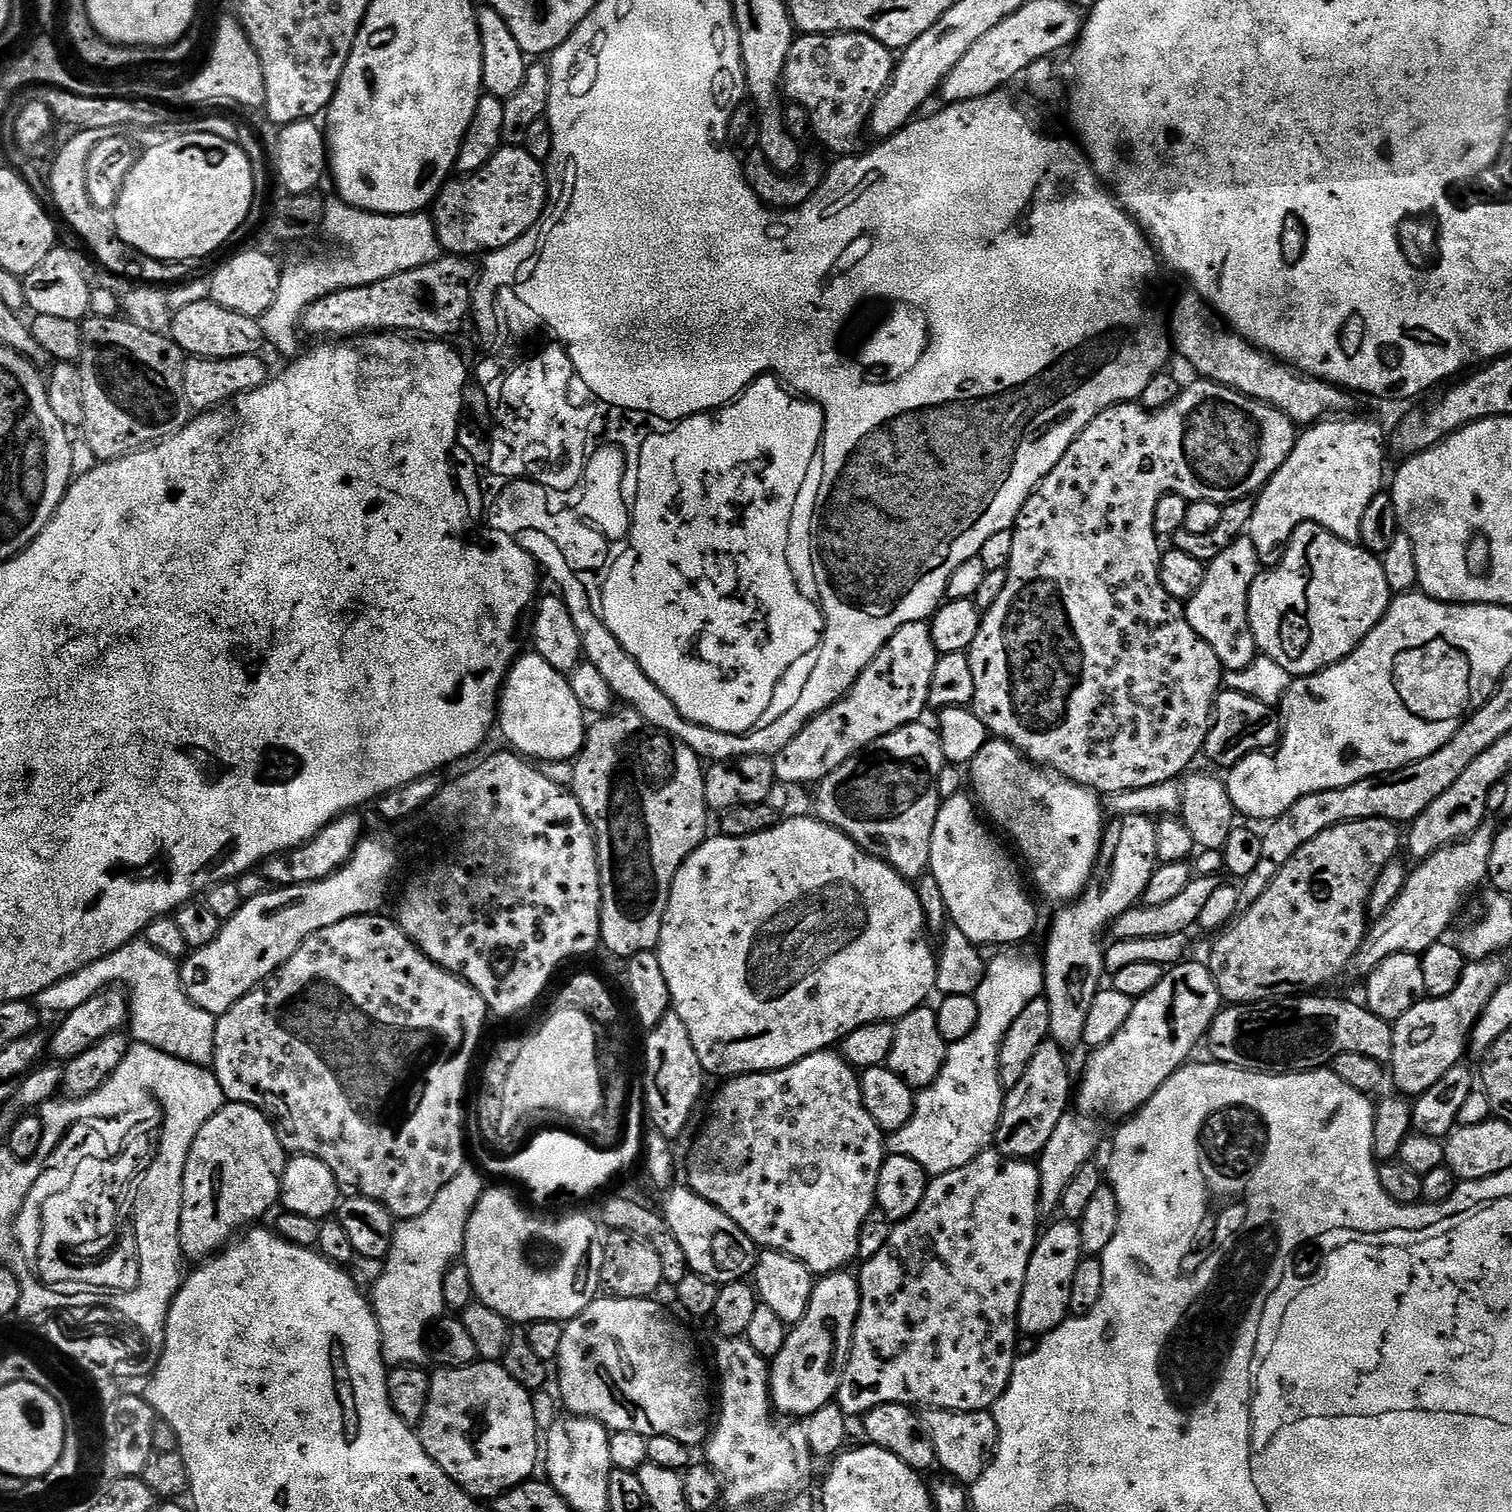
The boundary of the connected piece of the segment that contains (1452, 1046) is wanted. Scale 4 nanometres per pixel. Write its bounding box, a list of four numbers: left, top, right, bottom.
[1390,959,1510,1097]

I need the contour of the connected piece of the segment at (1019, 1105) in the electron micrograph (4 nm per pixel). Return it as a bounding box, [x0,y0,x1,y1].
[994,1038,1074,1160]

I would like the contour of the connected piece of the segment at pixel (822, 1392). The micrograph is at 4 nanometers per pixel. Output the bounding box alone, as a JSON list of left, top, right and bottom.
[771,1272,860,1418]

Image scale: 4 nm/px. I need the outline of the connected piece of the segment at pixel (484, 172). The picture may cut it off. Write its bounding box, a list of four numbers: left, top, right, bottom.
[430,146,547,258]

